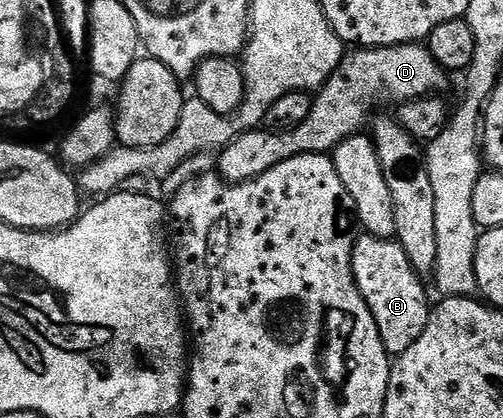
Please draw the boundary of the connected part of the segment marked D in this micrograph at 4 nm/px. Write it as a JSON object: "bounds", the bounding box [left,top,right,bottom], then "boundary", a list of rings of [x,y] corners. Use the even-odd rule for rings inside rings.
{"bounds":[216,43,447,184],"boundary":[[[420,43],[350,51],[341,61],[340,66],[329,76],[329,81],[313,96],[311,114],[307,114],[307,118],[303,118],[303,122],[299,122],[299,126],[295,126],[295,130],[286,132],[242,131],[232,142],[220,149],[219,155],[216,157],[216,171],[222,180],[227,180],[230,184],[241,184],[244,180],[253,180],[259,174],[279,166],[279,162],[287,162],[296,156],[332,153],[338,144],[342,144],[348,136],[354,135],[360,129],[357,127],[364,122],[365,115],[376,104],[381,104],[384,100],[397,100],[396,102],[420,100],[423,96],[440,93],[445,79],[447,79],[445,69],[439,66],[439,62],[435,62],[428,47],[422,46]]]}

